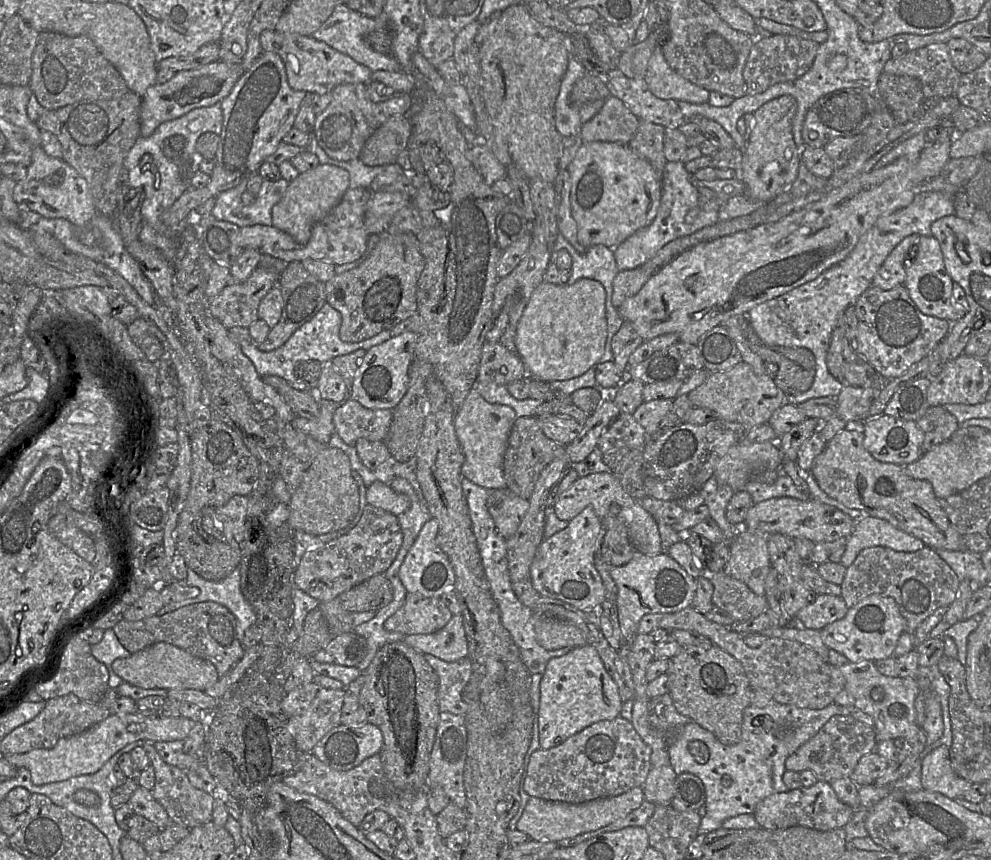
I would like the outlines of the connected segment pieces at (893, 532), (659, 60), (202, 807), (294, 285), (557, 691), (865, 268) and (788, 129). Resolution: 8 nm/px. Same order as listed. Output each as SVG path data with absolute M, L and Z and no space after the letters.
M865 516L855 523L853 532L847 538L840 563L849 567L865 548L882 546L899 552L916 552L925 547L920 539L897 529L887 520Z
M657 47L650 57L644 79L650 91L660 99L674 99L693 104L709 101L710 91L676 73L667 63L662 47Z
M147 743L144 748L155 771L152 795L163 806L171 822L192 829L212 821L213 805L218 794L208 794L192 786L186 774L187 771L164 762L155 749L154 743Z
M298 261L287 264L279 276L277 287L279 287L282 296L282 313L278 323L270 329L265 341L258 345L258 348L264 352L275 350L284 345L293 333L315 316L326 303L324 283L312 276Z
M592 645L577 646L563 656L551 658L540 682L540 749L556 747L594 723L613 720L620 716L621 709L618 686Z
M942 176L932 178L921 186L921 191L916 194L913 201L906 207L890 214L879 217L874 225L858 240L853 251L842 261L835 264L817 278L798 286L791 291L768 300L752 308L747 313L747 318L756 335L764 343L771 346L802 347L810 350L815 358L816 372L811 387L798 395L786 395L785 402L798 406L799 404L814 398L837 397L844 387L841 380L833 377L827 368L826 355L829 347L832 330L844 310L854 305L859 296L872 286L872 281L880 266L883 264L892 250L907 236L918 234L920 236L932 236L931 224L948 215L955 214L954 196L962 187L955 186Z
M783 95L768 101L753 113L752 130L739 172L746 185L746 194L752 199L771 202L796 180L801 165L801 149L794 141L792 130L796 111L796 99Z

